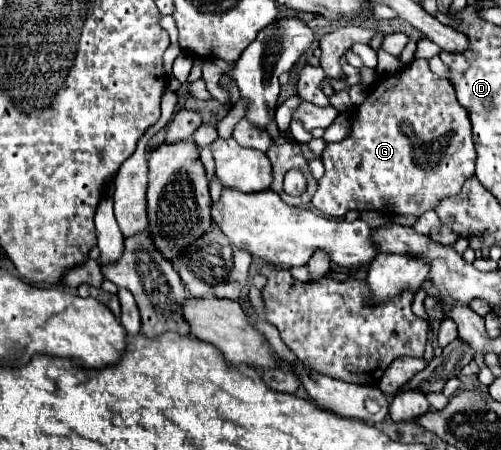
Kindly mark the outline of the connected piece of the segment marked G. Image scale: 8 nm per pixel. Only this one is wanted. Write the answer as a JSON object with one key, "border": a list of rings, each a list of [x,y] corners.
{"border":[[[413,60],[405,70],[385,76],[381,78],[367,94],[367,100],[359,106],[359,110],[353,114],[351,118],[351,134],[337,144],[327,144],[325,152],[321,154],[321,160],[325,164],[325,176],[319,180],[319,188],[313,196],[313,206],[319,208],[323,214],[331,216],[331,218],[343,218],[349,210],[377,210],[383,212],[387,216],[397,216],[397,214],[411,214],[411,216],[421,216],[427,210],[433,210],[443,198],[449,196],[457,196],[465,178],[471,178],[475,174],[475,146],[473,146],[473,138],[471,138],[471,122],[469,116],[465,112],[465,108],[457,102],[455,98],[455,88],[447,78],[439,78],[437,74],[433,74],[427,66],[427,60]]]}

